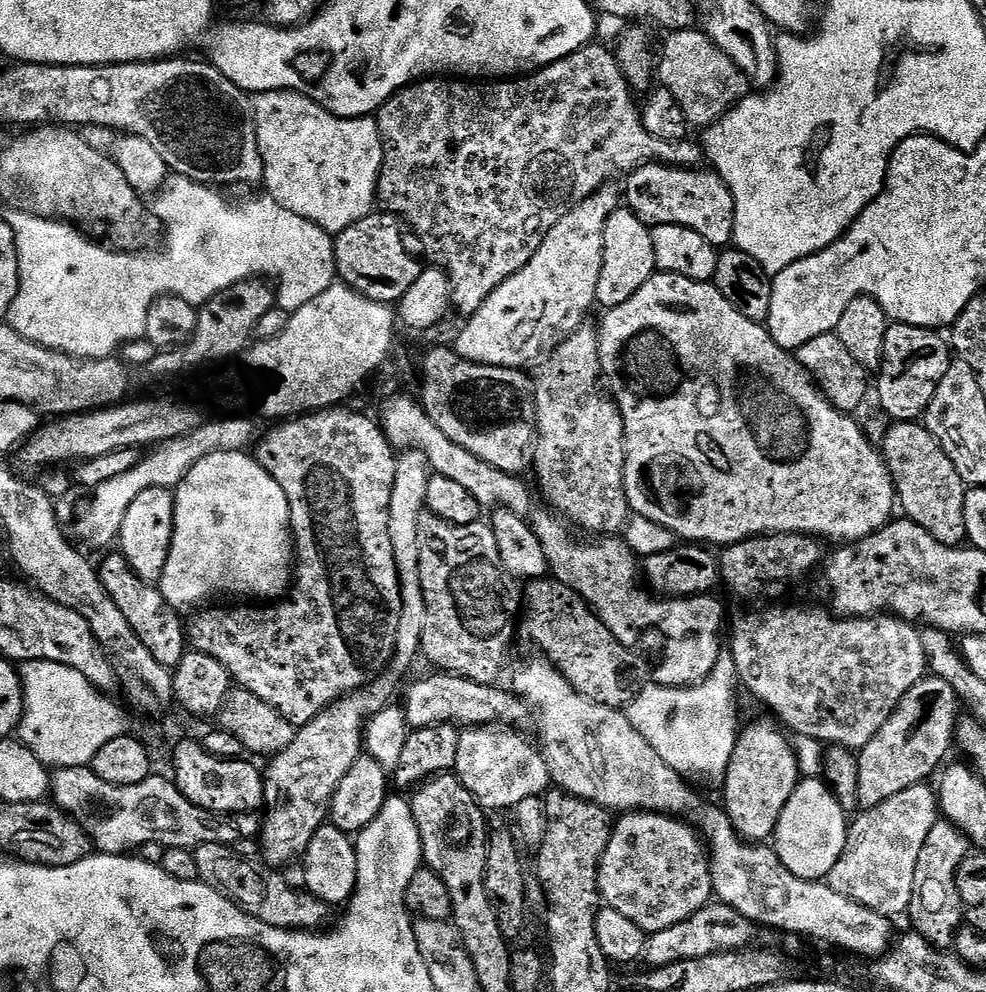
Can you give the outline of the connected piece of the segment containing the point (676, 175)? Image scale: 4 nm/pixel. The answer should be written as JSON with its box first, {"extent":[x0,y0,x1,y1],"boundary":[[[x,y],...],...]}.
{"extent":[626,162,734,246],"boundary":[[[651,162],[649,164],[641,164],[627,177],[628,192],[626,188],[626,204],[631,208],[632,212],[639,220],[644,221],[649,226],[657,224],[677,224],[678,226],[686,226],[690,230],[694,230],[698,234],[702,234],[702,238],[706,238],[706,242],[715,244],[717,246],[728,246],[733,243],[732,231],[734,230],[734,198],[730,194],[727,184],[721,176],[717,176],[715,171],[707,170],[708,172],[700,172],[701,170],[693,170],[691,168],[679,168],[670,164],[662,164],[659,162]]]}

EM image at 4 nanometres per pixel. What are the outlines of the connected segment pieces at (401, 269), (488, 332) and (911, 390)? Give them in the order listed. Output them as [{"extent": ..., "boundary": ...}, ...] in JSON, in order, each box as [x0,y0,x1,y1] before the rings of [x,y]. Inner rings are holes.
[{"extent":[334,210,422,306],"boundary":[[[383,210],[373,211],[372,215],[346,226],[341,232],[335,233],[334,243],[336,246],[336,275],[349,288],[353,288],[358,294],[370,298],[379,304],[389,306],[395,305],[414,286],[414,278],[422,270],[422,264],[419,264],[414,257],[408,253],[408,248],[404,245],[404,232],[402,221],[399,216],[394,216],[390,212]]]},{"extent":[454,182,622,370],"boundary":[[[605,182],[596,192],[569,208],[548,231],[534,258],[530,258],[522,270],[506,278],[506,282],[478,306],[474,315],[463,321],[464,329],[454,341],[456,353],[470,362],[524,370],[527,364],[535,365],[541,357],[551,353],[568,333],[581,327],[584,315],[597,303],[603,231],[608,215],[622,204],[621,189],[619,192],[614,185]]]},{"extent":[876,323,950,421],"boundary":[[[889,323],[888,333],[884,339],[884,359],[880,361],[876,380],[876,392],[880,395],[880,404],[888,416],[893,416],[893,421],[915,421],[923,417],[928,411],[928,404],[934,398],[938,382],[946,374],[950,363],[950,344],[944,340],[939,331],[931,328],[919,328],[909,324]]]}]

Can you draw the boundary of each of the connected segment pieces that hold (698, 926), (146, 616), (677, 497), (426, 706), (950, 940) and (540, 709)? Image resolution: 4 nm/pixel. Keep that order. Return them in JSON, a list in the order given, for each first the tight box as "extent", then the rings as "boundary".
[{"extent":[642,902,754,968],"boundary":[[[709,902],[693,916],[666,930],[651,933],[645,939],[642,960],[652,968],[666,967],[667,964],[678,960],[700,959],[706,955],[718,952],[734,952],[747,949],[753,942],[752,930],[754,924],[746,917],[726,904]]]},{"extent":[98,554,186,669],"boundary":[[[120,554],[99,561],[98,571],[110,598],[118,606],[118,610],[122,610],[122,618],[126,618],[126,622],[132,627],[142,646],[146,646],[146,650],[150,650],[150,654],[154,654],[154,658],[158,658],[162,666],[174,669],[186,651],[186,628],[182,620],[180,624],[179,618],[176,617],[179,616],[177,609],[168,606],[159,587],[149,586],[143,582]]]},{"extent":[598,272,898,546],"boundary":[[[660,272],[651,276],[625,304],[618,305],[617,308],[607,309],[603,314],[605,315],[604,321],[598,324],[600,370],[607,383],[609,380],[610,383],[616,384],[612,388],[613,393],[611,392],[611,395],[614,397],[614,403],[624,423],[624,493],[628,499],[628,507],[635,515],[645,516],[650,522],[660,523],[673,537],[679,538],[681,541],[703,542],[708,546],[727,546],[736,544],[739,540],[748,540],[751,536],[765,536],[773,532],[805,532],[807,536],[817,538],[829,536],[832,540],[840,540],[836,542],[859,542],[877,532],[878,529],[884,527],[893,519],[894,513],[892,511],[895,510],[896,512],[898,508],[896,484],[881,449],[869,439],[865,429],[860,424],[858,426],[852,421],[853,417],[849,413],[840,412],[824,397],[824,393],[817,388],[815,379],[800,365],[799,360],[789,349],[783,348],[778,343],[773,333],[771,331],[768,333],[764,324],[755,324],[750,318],[746,318],[741,312],[734,310],[734,306],[730,306],[730,302],[726,302],[726,298],[722,298],[722,294],[716,288],[715,283],[697,282],[685,276],[675,276],[672,272]]]},{"extent":[402,674,522,729],"boundary":[[[432,674],[425,680],[416,680],[404,696],[402,709],[409,729],[428,728],[432,724],[479,726],[497,722],[512,722],[519,714],[522,704],[511,691],[503,692],[500,686],[479,684],[461,676]]]},{"extent":[908,818,970,950],"boundary":[[[944,818],[937,819],[934,830],[926,834],[926,842],[922,846],[922,854],[918,854],[918,862],[914,870],[915,891],[912,892],[911,906],[908,911],[908,918],[911,918],[911,927],[926,938],[928,942],[937,948],[944,950],[955,943],[956,932],[963,925],[962,910],[963,901],[960,898],[960,891],[957,889],[956,871],[970,851],[970,841],[959,828]]]},{"extent":[515,658,688,814],"boundary":[[[539,658],[540,660],[532,660],[529,664],[524,664],[520,668],[520,681],[517,682],[515,691],[518,693],[519,699],[525,705],[528,704],[536,711],[536,720],[540,723],[540,740],[538,739],[539,747],[542,749],[545,757],[548,759],[548,779],[557,789],[570,793],[572,796],[577,796],[580,800],[588,800],[592,804],[597,804],[603,808],[607,808],[616,814],[625,812],[663,812],[665,814],[676,814],[679,808],[684,808],[688,804],[688,784],[681,773],[676,772],[658,756],[650,742],[646,740],[631,725],[627,711],[620,708],[611,708],[602,702],[594,702],[594,698],[586,698],[582,694],[578,694],[578,690],[574,690],[574,686],[570,686],[570,682],[566,682],[566,678],[556,667],[549,663],[547,659]]]}]

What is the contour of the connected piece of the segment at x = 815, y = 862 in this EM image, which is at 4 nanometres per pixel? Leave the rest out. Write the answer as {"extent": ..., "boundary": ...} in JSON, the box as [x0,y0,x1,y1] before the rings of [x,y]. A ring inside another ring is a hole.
{"extent":[774,777,848,879],"boundary":[[[805,777],[787,800],[776,824],[774,847],[792,874],[802,879],[827,879],[834,863],[842,856],[848,844],[848,814],[839,804],[832,789],[821,777]]]}

